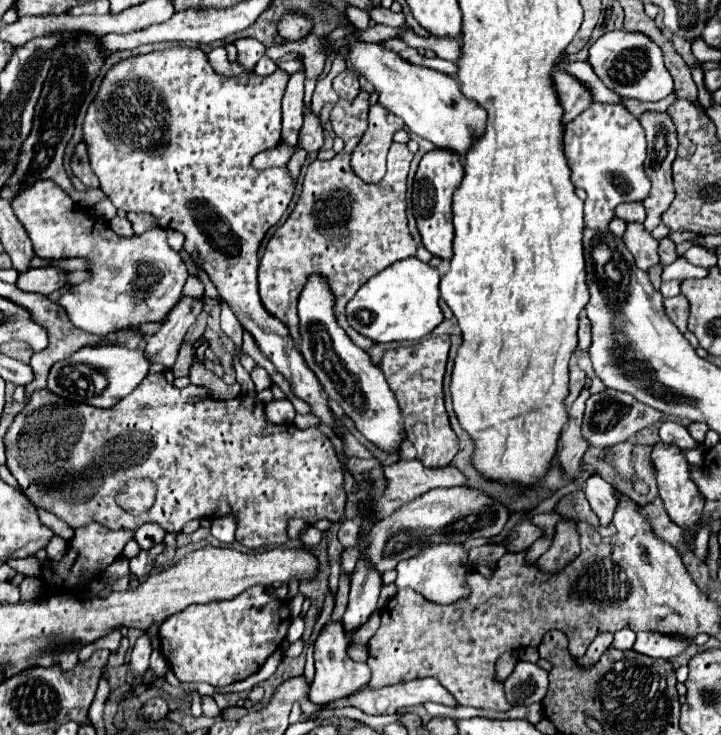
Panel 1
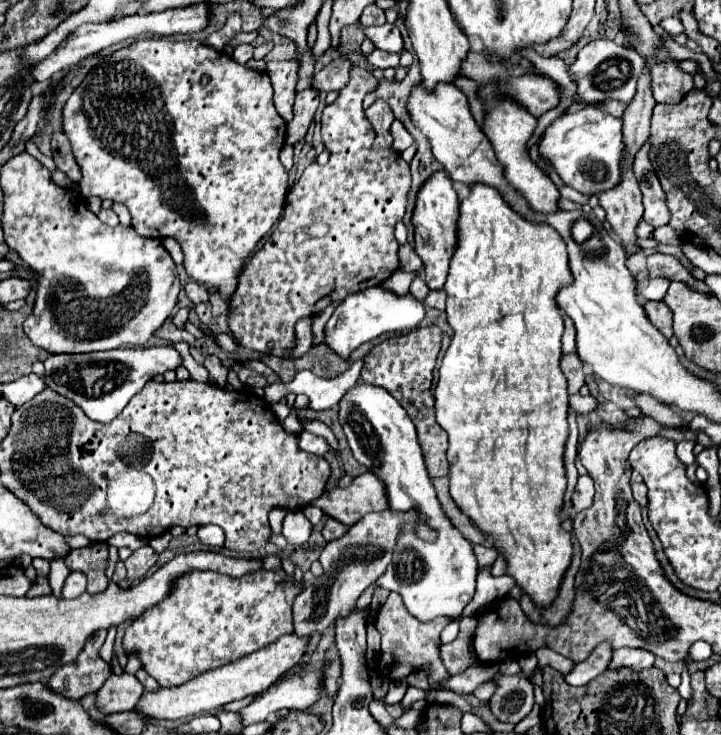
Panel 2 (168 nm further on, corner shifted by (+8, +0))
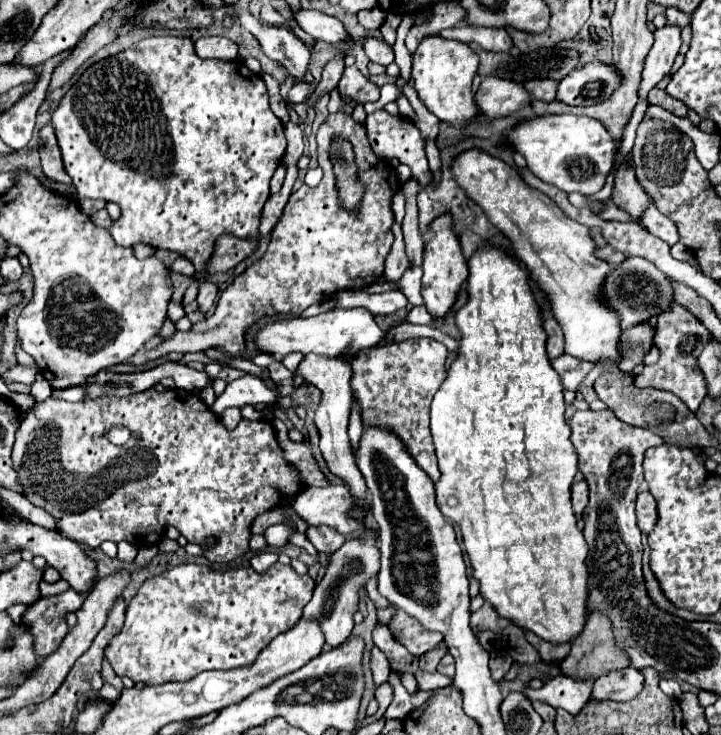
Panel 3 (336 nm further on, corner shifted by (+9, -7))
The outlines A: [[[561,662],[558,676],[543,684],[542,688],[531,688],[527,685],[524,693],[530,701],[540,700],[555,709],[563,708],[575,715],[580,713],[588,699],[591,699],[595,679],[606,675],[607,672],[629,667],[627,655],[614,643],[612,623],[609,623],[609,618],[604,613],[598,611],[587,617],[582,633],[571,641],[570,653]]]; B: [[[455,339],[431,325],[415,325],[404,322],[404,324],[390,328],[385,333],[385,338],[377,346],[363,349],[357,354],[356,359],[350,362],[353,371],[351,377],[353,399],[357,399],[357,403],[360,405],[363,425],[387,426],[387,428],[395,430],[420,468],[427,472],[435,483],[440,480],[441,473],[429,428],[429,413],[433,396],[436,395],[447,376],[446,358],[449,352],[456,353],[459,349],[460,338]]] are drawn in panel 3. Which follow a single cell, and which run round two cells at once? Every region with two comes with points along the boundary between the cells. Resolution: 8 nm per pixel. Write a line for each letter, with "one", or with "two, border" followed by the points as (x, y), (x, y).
A: two, border (560, 673), (577, 678), (590, 676), (594, 679)
B: two, border (377, 346), (411, 337), (428, 336), (440, 341), (449, 351)

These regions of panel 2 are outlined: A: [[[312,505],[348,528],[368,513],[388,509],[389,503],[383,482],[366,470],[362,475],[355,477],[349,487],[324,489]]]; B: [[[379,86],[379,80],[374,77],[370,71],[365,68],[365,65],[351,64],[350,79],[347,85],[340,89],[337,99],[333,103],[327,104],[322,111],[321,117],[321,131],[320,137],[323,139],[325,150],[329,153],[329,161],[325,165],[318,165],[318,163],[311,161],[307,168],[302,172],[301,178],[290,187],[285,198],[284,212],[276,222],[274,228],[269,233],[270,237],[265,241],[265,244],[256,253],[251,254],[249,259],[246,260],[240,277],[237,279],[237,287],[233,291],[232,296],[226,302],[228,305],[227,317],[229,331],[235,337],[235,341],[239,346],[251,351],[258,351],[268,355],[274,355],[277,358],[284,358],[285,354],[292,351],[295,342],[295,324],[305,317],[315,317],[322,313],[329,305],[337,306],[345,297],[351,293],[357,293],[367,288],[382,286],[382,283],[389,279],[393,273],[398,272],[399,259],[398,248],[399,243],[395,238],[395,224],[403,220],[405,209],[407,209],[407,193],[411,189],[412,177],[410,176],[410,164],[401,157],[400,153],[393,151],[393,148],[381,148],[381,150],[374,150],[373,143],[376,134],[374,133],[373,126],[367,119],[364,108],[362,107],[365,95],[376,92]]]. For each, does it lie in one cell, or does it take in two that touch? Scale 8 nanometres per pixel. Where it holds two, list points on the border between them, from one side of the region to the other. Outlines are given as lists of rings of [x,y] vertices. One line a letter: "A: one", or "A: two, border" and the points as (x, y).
A: one
B: one

